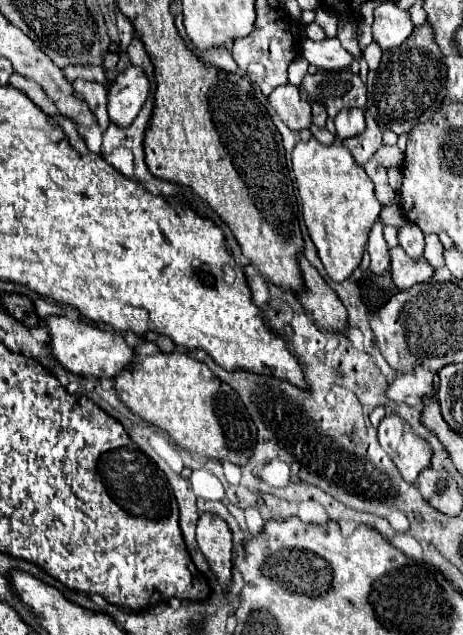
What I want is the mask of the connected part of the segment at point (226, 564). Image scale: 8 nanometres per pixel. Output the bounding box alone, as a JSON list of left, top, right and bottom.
[197,512,233,586]

